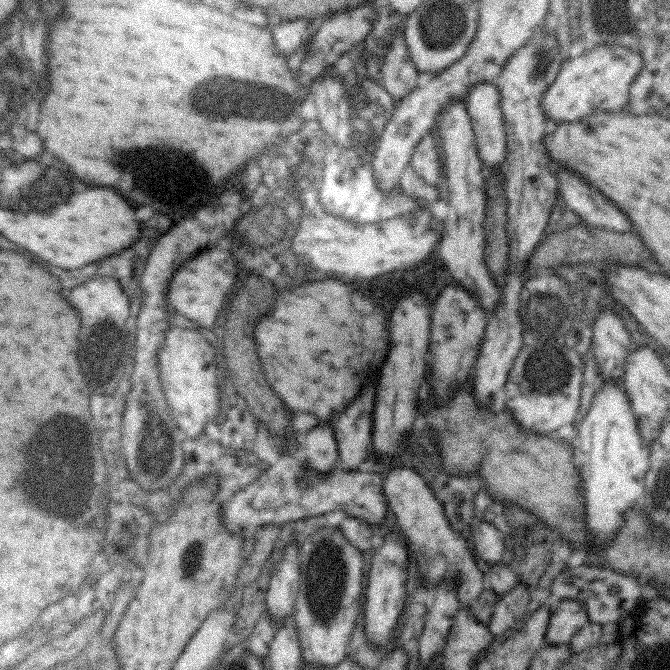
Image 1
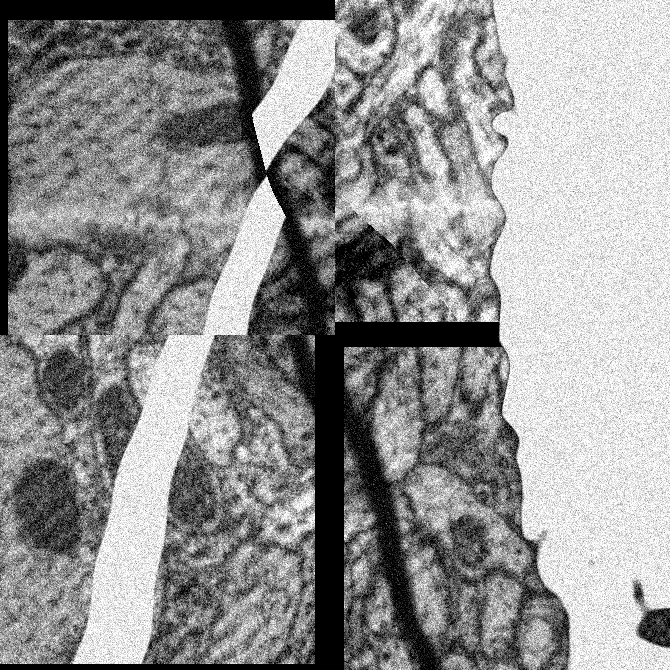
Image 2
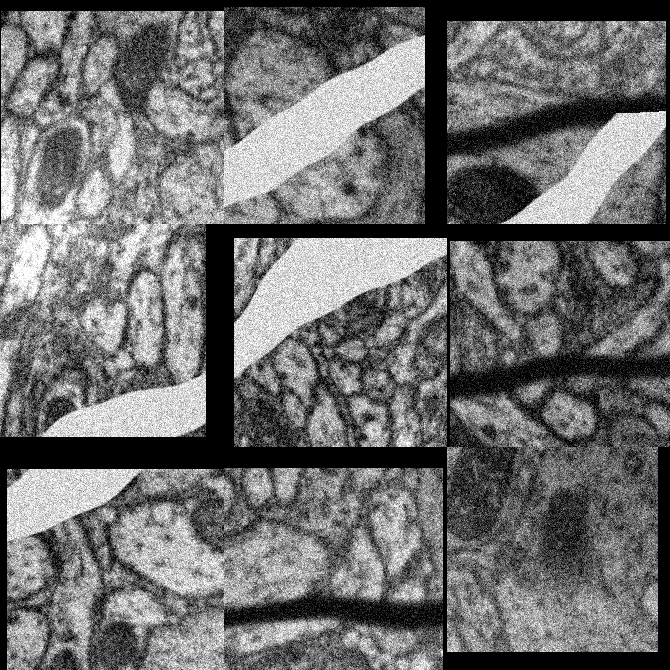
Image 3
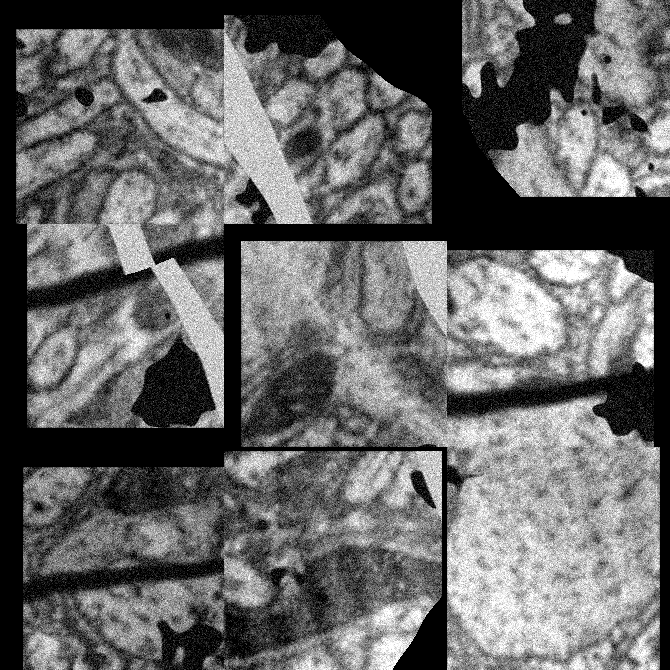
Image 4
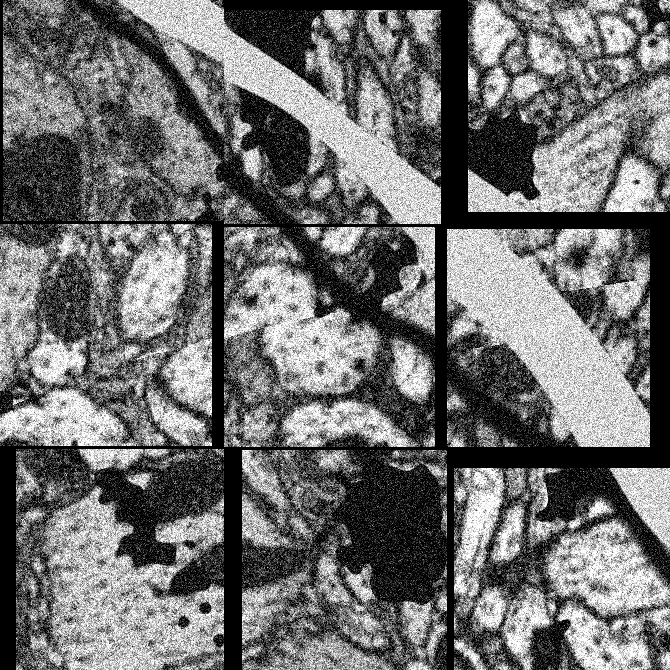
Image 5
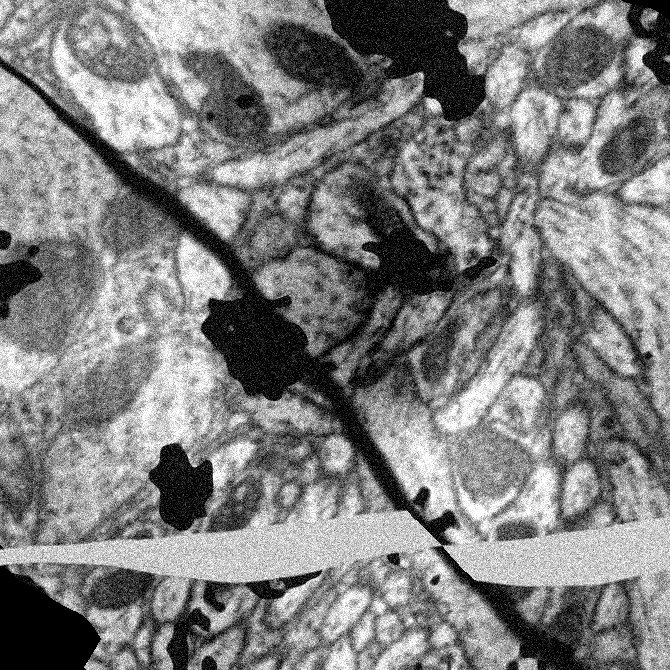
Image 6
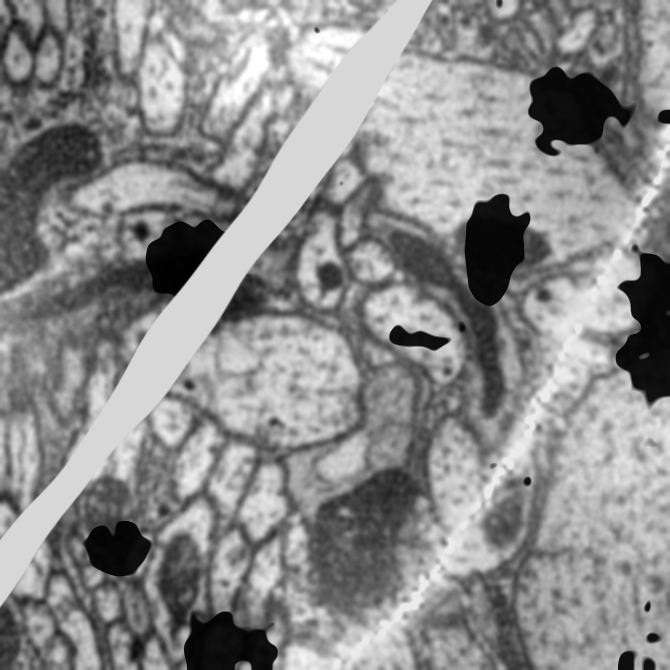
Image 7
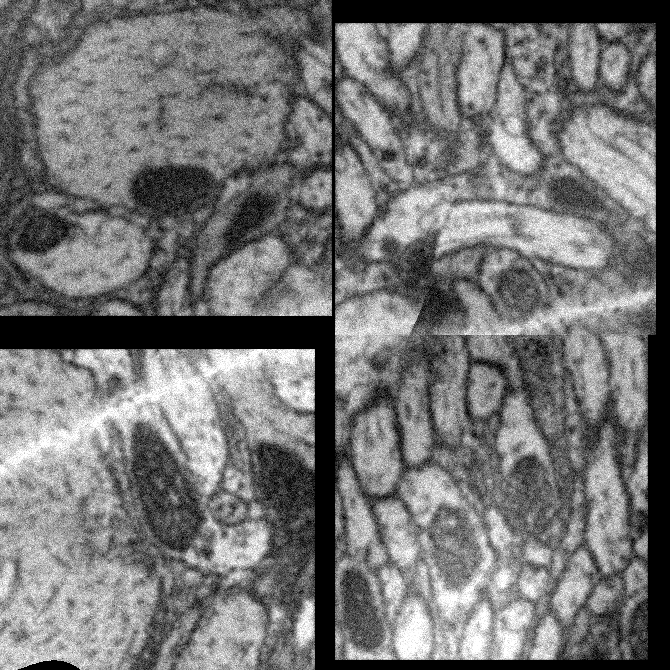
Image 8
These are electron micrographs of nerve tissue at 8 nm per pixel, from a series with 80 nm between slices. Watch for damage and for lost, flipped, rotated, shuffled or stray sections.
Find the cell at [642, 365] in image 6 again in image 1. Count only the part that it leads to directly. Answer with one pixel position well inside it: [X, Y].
[586, 202]

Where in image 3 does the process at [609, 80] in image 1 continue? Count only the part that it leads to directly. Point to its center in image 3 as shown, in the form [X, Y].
[392, 517]

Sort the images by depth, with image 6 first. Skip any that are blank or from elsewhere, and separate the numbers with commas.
6, 5, 1, 2, 3, 8, 4, 7

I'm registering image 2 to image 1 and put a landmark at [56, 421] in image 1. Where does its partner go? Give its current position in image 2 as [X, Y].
[30, 466]

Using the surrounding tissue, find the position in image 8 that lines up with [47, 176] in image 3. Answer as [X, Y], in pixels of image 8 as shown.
[369, 612]

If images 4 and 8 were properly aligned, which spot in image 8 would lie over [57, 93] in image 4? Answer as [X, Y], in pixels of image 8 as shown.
[362, 150]

